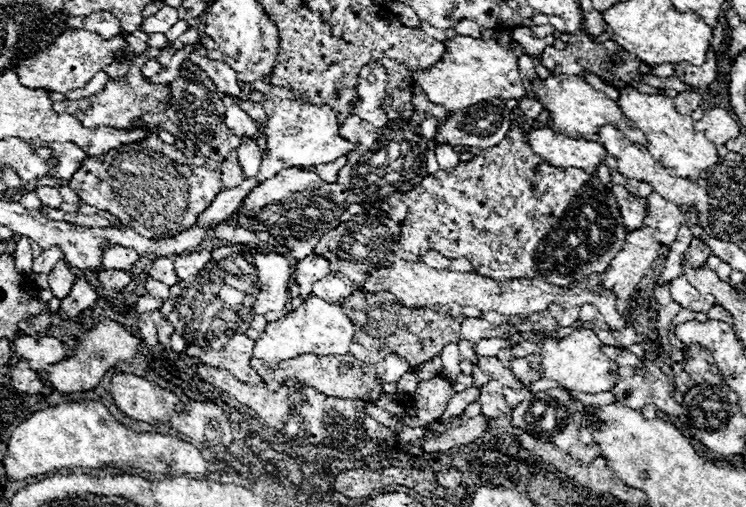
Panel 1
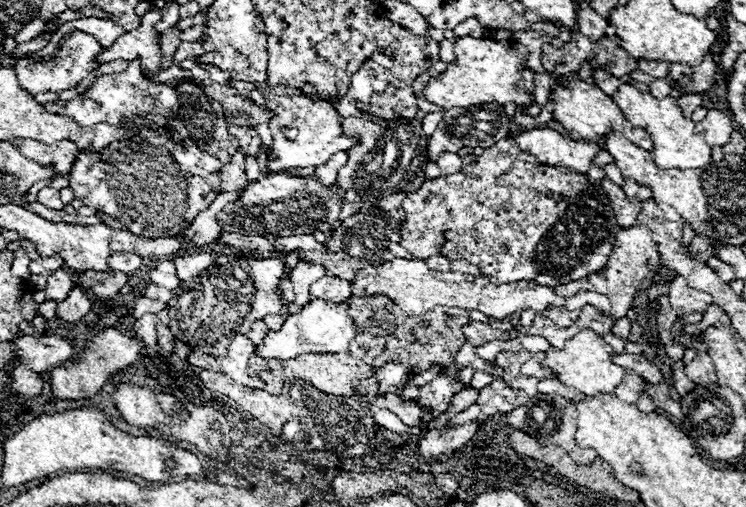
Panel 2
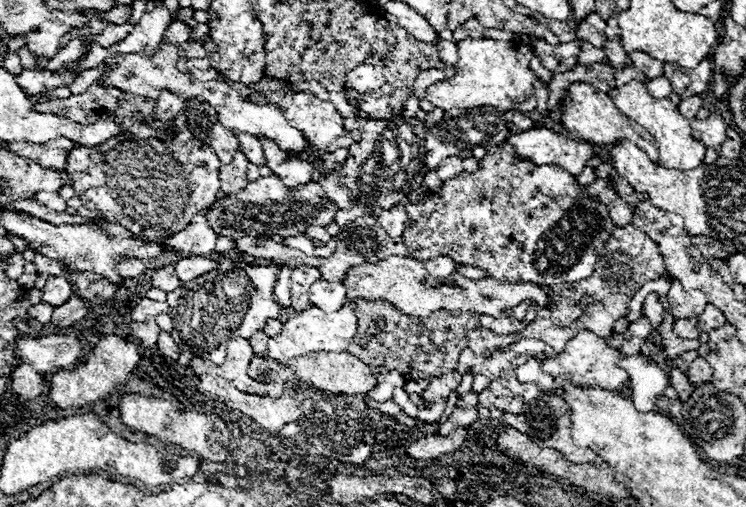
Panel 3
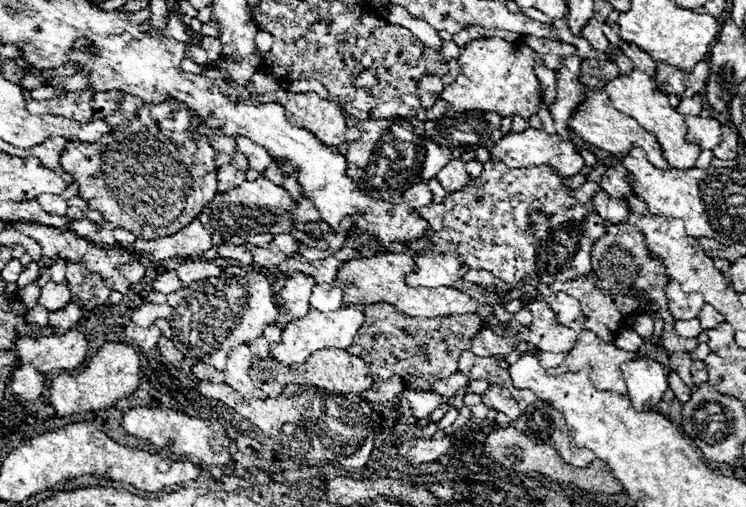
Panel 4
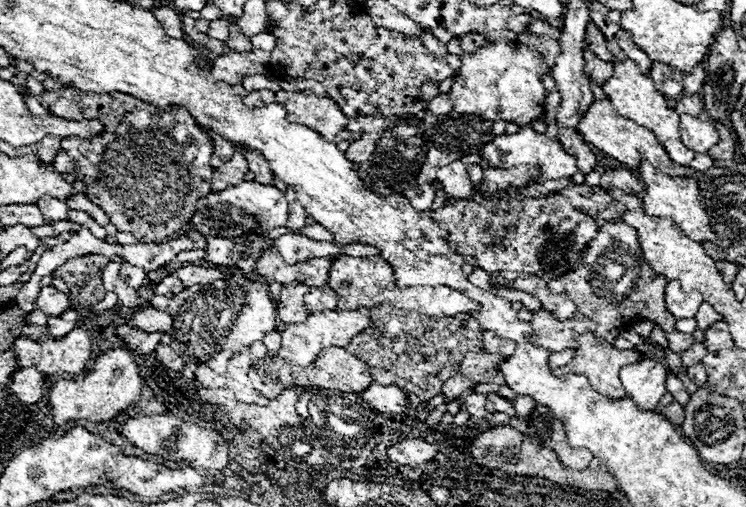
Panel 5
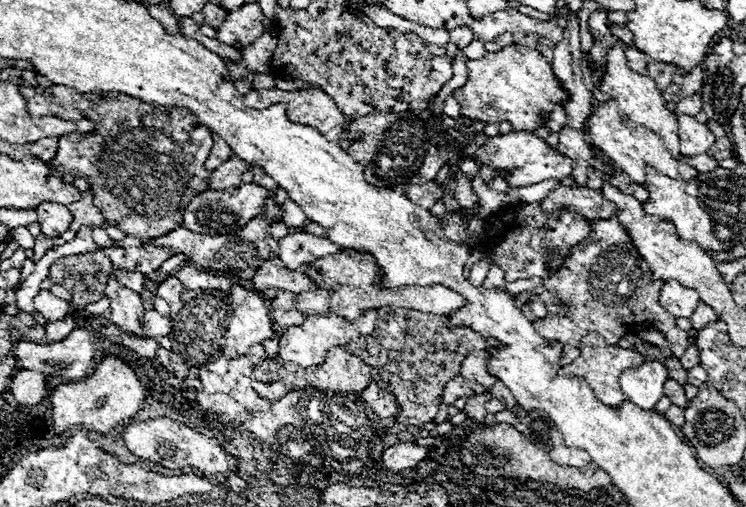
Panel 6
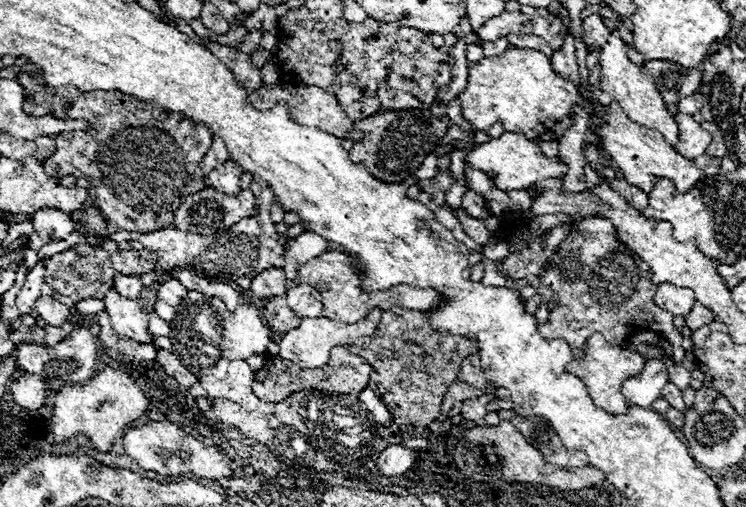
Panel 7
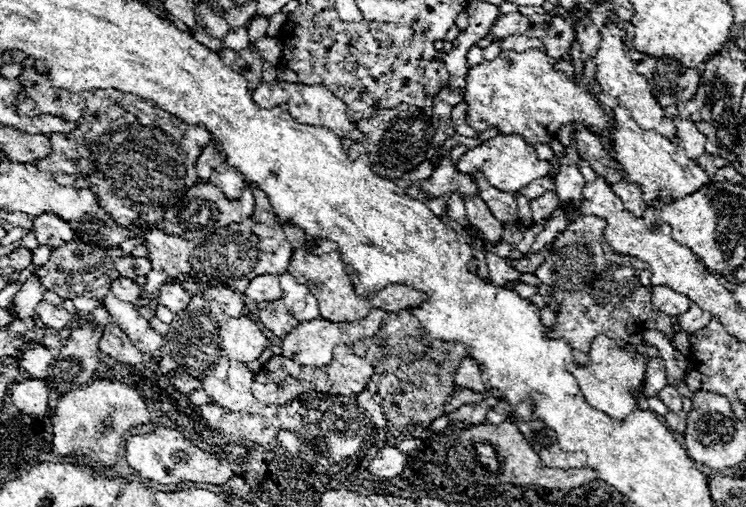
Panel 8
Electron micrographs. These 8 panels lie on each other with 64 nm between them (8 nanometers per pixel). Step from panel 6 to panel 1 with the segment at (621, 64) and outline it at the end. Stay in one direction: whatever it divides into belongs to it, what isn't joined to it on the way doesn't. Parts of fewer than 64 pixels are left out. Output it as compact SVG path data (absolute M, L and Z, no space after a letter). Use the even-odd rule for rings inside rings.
M622 88L618 106L636 124L636 128L640 128L646 134L646 140L648 140L646 146L650 154L660 158L664 166L672 168L678 176L690 178L692 182L696 182L700 178L700 172L706 172L710 166L720 162L716 146L708 142L708 138L702 132L694 130L694 120L690 116L682 116L680 112L676 112L672 98L666 98L660 94L648 96L634 88Z

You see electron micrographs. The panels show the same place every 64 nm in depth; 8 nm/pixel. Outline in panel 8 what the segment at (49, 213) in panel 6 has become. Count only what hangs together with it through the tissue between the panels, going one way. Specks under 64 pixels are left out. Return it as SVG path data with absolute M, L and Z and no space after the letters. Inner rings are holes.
M40 214L34 220L34 234L38 244L46 246L64 246L66 242L74 240L74 230L66 220L54 214Z

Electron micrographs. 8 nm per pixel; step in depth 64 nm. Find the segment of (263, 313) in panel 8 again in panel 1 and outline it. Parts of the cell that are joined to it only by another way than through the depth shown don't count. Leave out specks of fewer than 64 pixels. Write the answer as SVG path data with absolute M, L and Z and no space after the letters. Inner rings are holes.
M310 254L310 256L302 258L296 266L296 272L294 272L294 280L300 288L300 296L306 298L312 292L312 284L316 280L324 278L326 274L330 274L330 262L324 256Z

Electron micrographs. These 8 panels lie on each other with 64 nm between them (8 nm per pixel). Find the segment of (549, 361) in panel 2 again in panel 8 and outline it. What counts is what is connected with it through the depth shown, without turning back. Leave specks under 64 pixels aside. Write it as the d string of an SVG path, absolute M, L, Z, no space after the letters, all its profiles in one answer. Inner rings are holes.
M596 336L592 340L592 346L588 350L588 364L568 364L568 372L574 374L578 380L586 400L594 406L606 412L610 418L626 418L632 410L638 408L636 398L630 394L634 386L638 386L644 380L646 374L646 358L638 352L626 352L618 348L610 338L606 336Z

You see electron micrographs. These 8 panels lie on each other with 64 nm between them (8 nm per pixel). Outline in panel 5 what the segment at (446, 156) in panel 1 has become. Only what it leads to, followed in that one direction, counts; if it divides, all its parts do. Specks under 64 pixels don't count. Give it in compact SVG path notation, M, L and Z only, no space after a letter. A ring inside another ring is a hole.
M460 160L444 166L436 180L444 186L444 192L450 198L470 198L472 182L470 182L470 176L466 172L466 166Z

